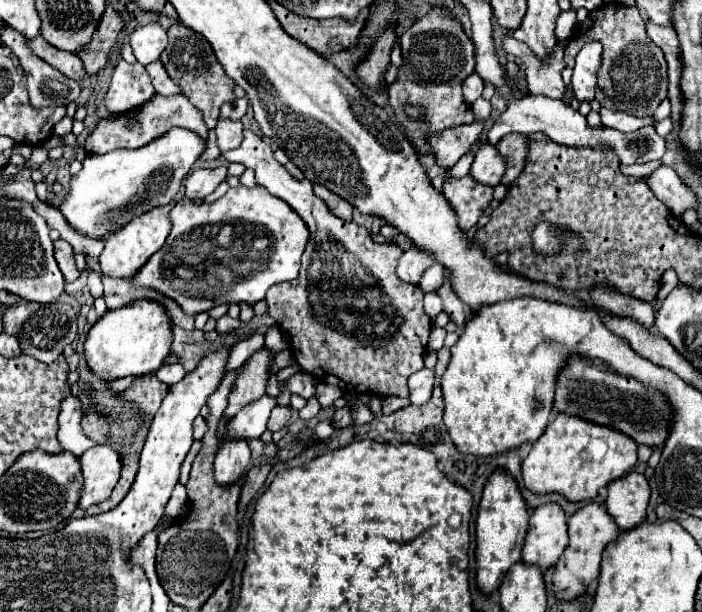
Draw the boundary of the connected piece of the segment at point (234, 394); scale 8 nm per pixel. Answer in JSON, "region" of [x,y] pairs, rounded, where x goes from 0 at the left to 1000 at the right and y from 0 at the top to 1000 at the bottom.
{"region":[[[369,572],[363,575],[355,588],[349,605],[338,614],[332,637],[326,644],[326,663],[321,667],[318,680],[332,683],[343,667],[349,667],[352,660],[358,660],[360,654],[377,647],[377,631],[380,631],[380,608],[383,608],[383,578],[380,572]]]}

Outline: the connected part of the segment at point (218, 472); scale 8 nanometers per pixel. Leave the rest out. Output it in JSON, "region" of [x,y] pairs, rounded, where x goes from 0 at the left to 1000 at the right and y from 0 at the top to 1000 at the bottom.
{"region":[[[349,719],[318,722],[306,742],[306,784],[315,794],[329,794],[346,781],[358,761],[358,739]]]}

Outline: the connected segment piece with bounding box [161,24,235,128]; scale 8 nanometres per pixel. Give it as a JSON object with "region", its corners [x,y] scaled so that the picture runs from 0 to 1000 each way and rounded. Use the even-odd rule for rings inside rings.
{"region":[[[246,39],[238,49],[238,56],[241,56],[241,72],[238,72],[235,85],[229,88],[229,101],[232,101],[241,127],[261,147],[261,154],[275,167],[275,173],[289,183],[289,196],[292,196],[295,209],[306,209],[309,196],[312,196],[315,170],[335,163],[335,154],[332,154],[335,134],[321,121],[309,92],[303,92],[301,72],[286,56],[275,52],[272,46],[266,46],[261,39]]]}

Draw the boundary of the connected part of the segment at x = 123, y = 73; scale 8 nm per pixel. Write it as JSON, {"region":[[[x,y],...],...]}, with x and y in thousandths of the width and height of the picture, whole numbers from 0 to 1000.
{"region":[[[172,95],[164,105],[158,137],[150,157],[150,173],[158,186],[175,186],[215,163],[218,154],[221,147],[215,141],[215,127],[207,108],[184,105]]]}

